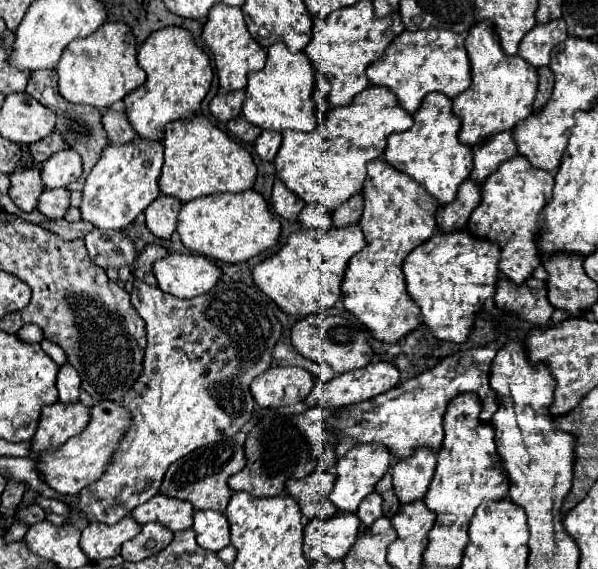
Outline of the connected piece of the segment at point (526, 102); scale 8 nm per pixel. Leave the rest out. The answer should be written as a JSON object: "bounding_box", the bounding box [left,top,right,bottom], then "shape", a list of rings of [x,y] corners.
{"bounding_box":[453,21,539,145],"shape":[[[479,21],[477,25],[471,27],[471,31],[467,33],[467,39],[465,39],[465,47],[467,47],[467,55],[469,55],[469,61],[471,61],[473,81],[471,81],[471,87],[467,91],[463,91],[461,95],[457,95],[453,99],[453,113],[461,119],[459,139],[467,145],[475,145],[475,143],[487,139],[489,135],[513,129],[519,121],[525,121],[531,115],[537,85],[539,85],[539,77],[537,77],[537,67],[529,65],[519,55],[507,55],[501,49],[499,37],[497,37],[497,33],[495,33],[495,29],[489,21]]]}

